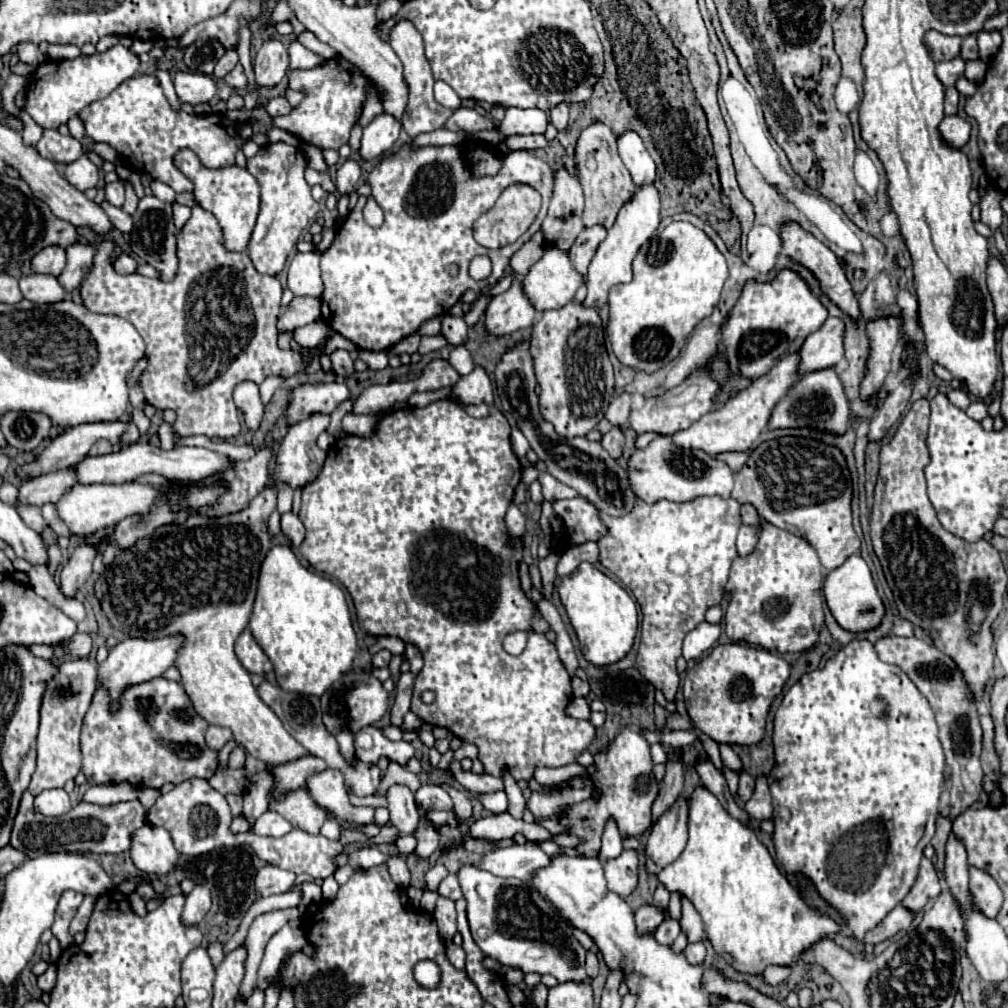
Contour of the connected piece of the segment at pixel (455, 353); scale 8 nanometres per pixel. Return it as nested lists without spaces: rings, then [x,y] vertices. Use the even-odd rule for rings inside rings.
[[[464,345],[454,347],[448,361],[450,361],[450,365],[454,365],[454,369],[458,369],[460,375],[466,375],[466,373],[470,373],[470,369],[474,369],[472,357],[470,357],[470,353],[468,353],[468,349]]]

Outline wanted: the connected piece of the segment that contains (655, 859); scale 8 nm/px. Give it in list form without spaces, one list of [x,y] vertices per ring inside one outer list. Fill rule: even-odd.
[[[678,797],[670,809],[652,825],[646,843],[646,869],[660,873],[666,865],[674,863],[684,851],[688,841],[688,801]]]

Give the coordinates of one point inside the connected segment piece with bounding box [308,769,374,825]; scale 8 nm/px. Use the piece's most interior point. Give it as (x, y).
(328, 789)

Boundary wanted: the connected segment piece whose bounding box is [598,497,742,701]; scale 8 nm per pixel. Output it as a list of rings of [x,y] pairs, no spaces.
[[[698,497],[694,501],[688,501],[688,503],[670,503],[670,501],[658,501],[658,505],[646,505],[642,499],[636,501],[634,509],[626,515],[626,517],[606,517],[606,513],[600,511],[600,517],[602,521],[606,521],[610,533],[606,537],[602,537],[602,541],[598,541],[600,545],[600,563],[610,569],[612,573],[616,573],[616,577],[624,583],[624,587],[628,591],[634,593],[640,609],[642,609],[642,623],[640,623],[640,645],[638,645],[638,655],[636,655],[636,669],[656,687],[664,693],[664,697],[668,701],[674,701],[674,695],[678,691],[678,673],[676,673],[676,659],[682,655],[682,641],[686,637],[686,633],[690,633],[698,623],[704,621],[704,613],[708,607],[712,605],[718,605],[722,595],[724,595],[724,585],[728,581],[728,573],[730,573],[730,565],[736,557],[736,535],[738,535],[738,529],[740,529],[740,503],[734,501],[734,499],[720,499],[720,497]]]

